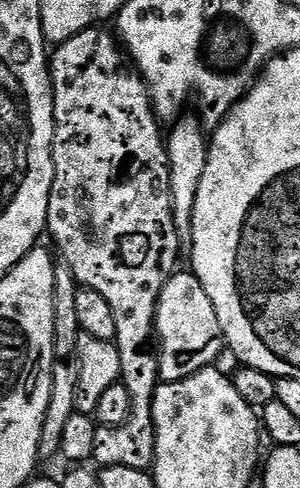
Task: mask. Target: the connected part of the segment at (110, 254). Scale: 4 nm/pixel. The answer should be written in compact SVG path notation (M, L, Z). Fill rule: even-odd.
M97 26L94 28L87 28L82 30L78 34L74 34L74 38L70 38L66 42L55 45L54 51L50 56L50 71L52 74L52 97L54 98L54 122L56 123L56 129L54 130L54 142L52 143L52 157L54 158L54 166L56 167L56 173L54 174L54 182L52 183L52 189L50 190L50 206L48 207L48 223L46 225L47 235L52 235L52 240L56 243L55 251L58 253L60 251L59 259L68 267L74 274L77 285L80 288L89 288L94 290L98 294L102 294L102 298L106 298L106 302L110 302L110 311L114 314L114 326L116 327L116 339L114 341L116 349L120 351L120 379L123 384L126 386L126 390L130 390L130 418L126 418L126 422L122 422L122 426L117 428L101 428L97 427L96 433L94 434L94 454L92 455L92 460L99 465L100 468L105 468L106 466L130 466L130 470L142 470L143 472L149 471L152 464L156 460L156 428L152 424L152 396L156 392L157 384L161 383L160 379L160 364L159 357L154 351L154 325L156 322L156 303L160 297L160 291L162 286L166 286L166 282L171 278L172 273L177 271L178 264L176 264L176 259L180 256L180 240L182 240L181 233L176 231L176 223L172 218L172 195L170 194L170 170L168 169L168 154L166 151L166 140L162 135L160 136L160 128L162 128L161 121L157 120L156 113L152 110L152 97L148 95L148 86L144 83L139 74L135 71L129 70L130 68L129 61L126 59L125 49L122 47L119 39L111 31L103 32L105 29L103 27Z

